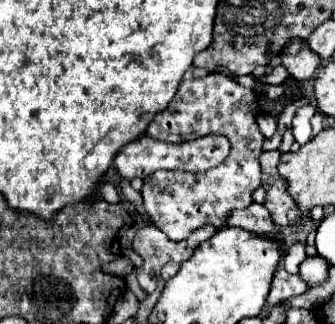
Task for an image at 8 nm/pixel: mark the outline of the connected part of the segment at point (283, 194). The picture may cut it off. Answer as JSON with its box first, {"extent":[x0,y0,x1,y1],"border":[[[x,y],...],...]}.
{"extent":[259,152,299,228],"border":[[[263,152],[259,162],[261,162],[261,186],[265,188],[265,208],[269,210],[273,224],[277,228],[291,226],[299,220],[299,208],[293,202],[293,198],[287,194],[287,184],[279,178],[277,174],[277,162],[279,162],[279,152]]]}

